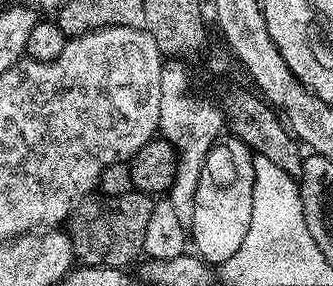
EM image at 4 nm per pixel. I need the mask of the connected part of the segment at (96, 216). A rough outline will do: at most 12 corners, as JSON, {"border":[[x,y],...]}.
{"border":[[135,190],[85,203],[67,223],[85,267],[129,267],[155,199]]}

